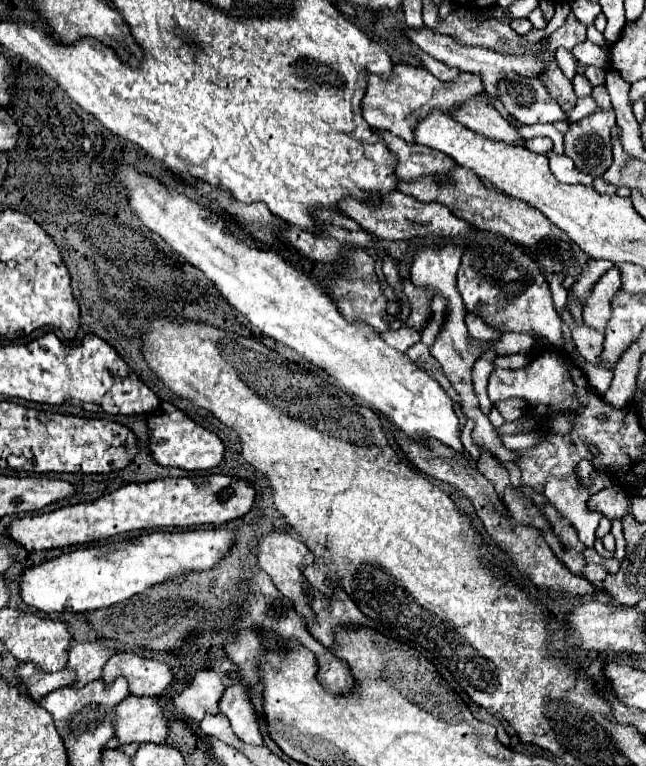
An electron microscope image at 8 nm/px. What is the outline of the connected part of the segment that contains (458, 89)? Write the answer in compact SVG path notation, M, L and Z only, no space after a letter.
M394 66L394 76L390 80L370 76L368 78L368 90L362 100L362 114L364 120L378 130L388 130L394 136L406 140L408 144L414 144L414 126L430 114L434 108L452 114L456 108L460 108L466 100L482 92L482 80L474 74L460 74L452 82L442 82L434 78L428 70L424 68L414 68L414 66Z

